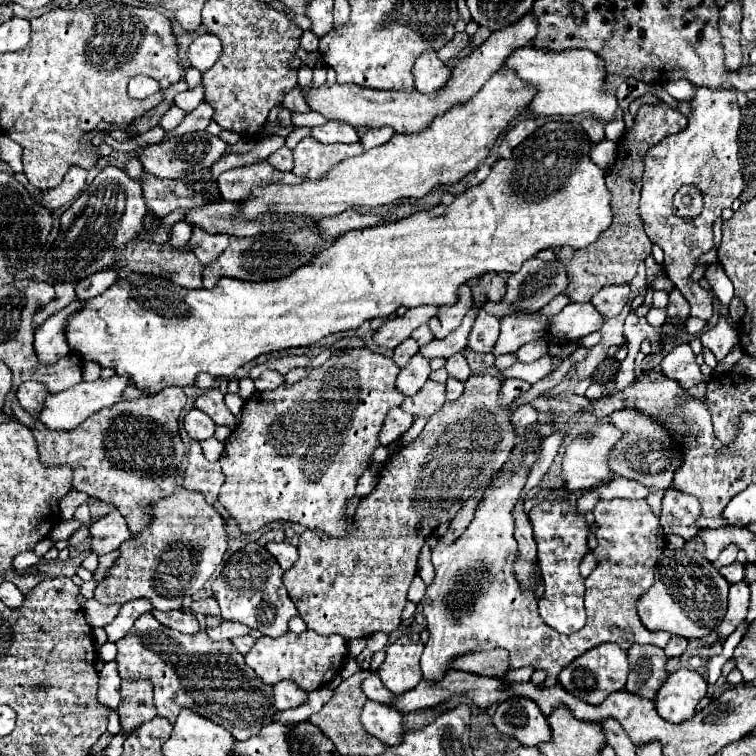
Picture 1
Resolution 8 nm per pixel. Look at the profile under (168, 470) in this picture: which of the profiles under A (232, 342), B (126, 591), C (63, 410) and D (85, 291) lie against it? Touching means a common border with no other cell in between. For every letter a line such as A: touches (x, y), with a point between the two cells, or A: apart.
A: touches (166, 387)
B: touches (150, 506)
C: touches (73, 428)
D: apart

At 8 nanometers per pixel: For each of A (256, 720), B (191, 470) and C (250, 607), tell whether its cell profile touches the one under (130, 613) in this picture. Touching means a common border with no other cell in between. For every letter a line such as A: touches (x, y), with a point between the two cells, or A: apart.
A: touches (132, 625)
B: apart
C: apart

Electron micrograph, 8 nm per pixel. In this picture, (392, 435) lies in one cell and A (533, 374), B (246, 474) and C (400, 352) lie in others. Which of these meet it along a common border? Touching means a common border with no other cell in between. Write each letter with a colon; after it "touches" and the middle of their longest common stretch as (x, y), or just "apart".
A: apart
B: touches (383, 422)
C: apart

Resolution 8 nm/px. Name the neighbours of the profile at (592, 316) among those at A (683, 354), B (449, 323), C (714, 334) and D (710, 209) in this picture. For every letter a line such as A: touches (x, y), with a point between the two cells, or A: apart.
A: apart
B: apart
C: apart
D: apart

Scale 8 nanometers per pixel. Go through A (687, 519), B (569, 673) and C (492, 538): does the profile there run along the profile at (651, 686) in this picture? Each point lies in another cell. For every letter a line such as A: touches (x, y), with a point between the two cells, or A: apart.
A: apart
B: touches (628, 669)
C: touches (646, 644)

